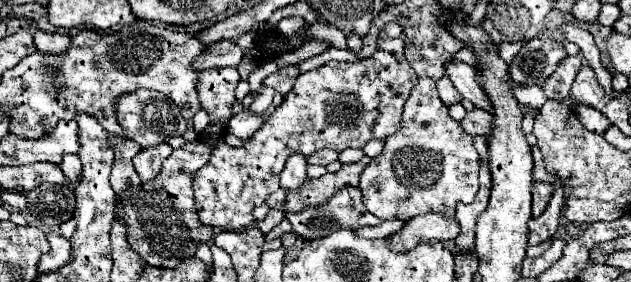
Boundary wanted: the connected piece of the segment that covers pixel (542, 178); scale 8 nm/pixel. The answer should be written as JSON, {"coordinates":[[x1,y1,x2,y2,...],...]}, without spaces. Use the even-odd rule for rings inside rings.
{"coordinates":[[532,146,532,156,534,156,534,180,538,182,548,182,548,184,554,184,558,180,556,174,550,174,546,168,544,168,544,162,542,162,542,154,538,150,538,146]]}

